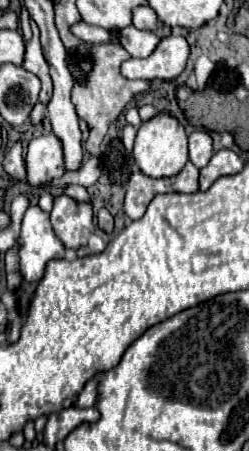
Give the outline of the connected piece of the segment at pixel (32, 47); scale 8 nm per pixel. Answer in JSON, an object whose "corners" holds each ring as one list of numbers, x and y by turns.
{"corners":[[31,20,31,30,33,30,33,38,31,42,27,42,27,52,25,52,25,62,23,62,23,68,33,72,43,88,41,88,41,96,39,100,47,106,49,102,49,96,53,94,53,84,51,84,51,76,49,76,49,68,47,68,47,62,43,58,43,52,41,52,41,46,39,46,39,28,37,24]]}

